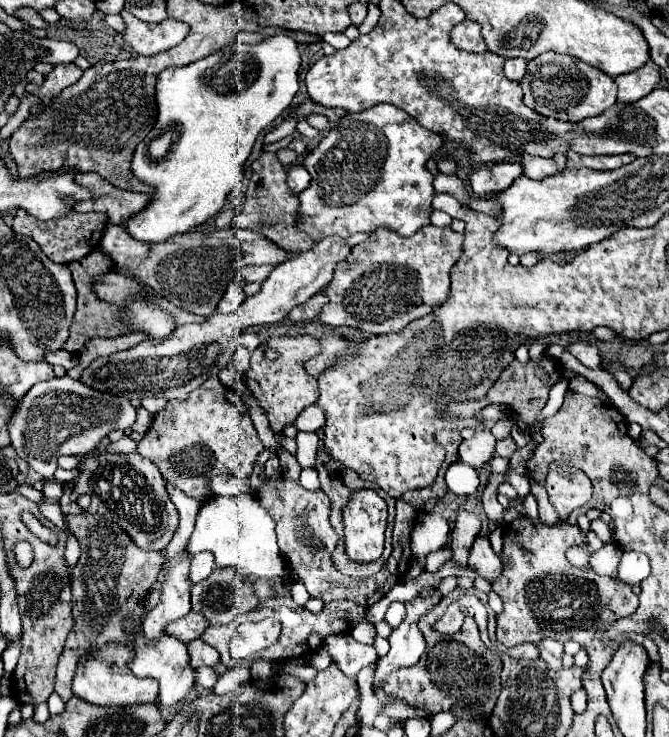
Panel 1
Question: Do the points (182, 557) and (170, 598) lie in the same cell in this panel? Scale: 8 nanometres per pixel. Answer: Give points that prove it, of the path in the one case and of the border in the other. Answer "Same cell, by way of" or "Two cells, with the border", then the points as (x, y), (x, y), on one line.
Same cell, by way of (170, 591)

